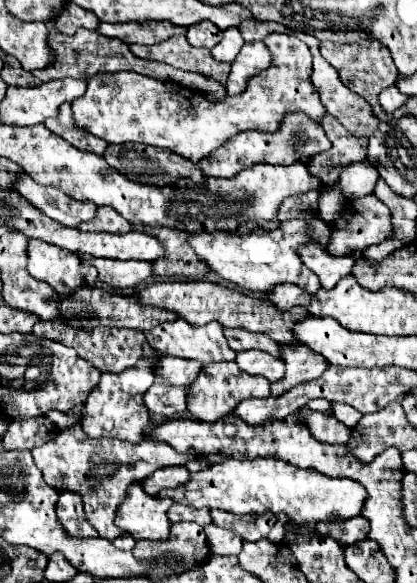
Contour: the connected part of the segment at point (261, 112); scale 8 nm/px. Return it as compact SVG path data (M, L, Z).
M278 32L268 34L264 44L272 54L272 64L262 70L262 74L248 78L246 90L238 96L226 96L224 100L212 102L202 92L194 92L176 82L162 82L130 70L118 74L100 72L88 80L86 94L72 102L74 124L110 144L152 144L172 150L192 162L208 156L222 146L226 138L234 138L240 132L258 130L268 134L278 130L282 118L292 112L304 112L320 124L326 116L326 108L310 82L312 54L308 46L292 34Z

